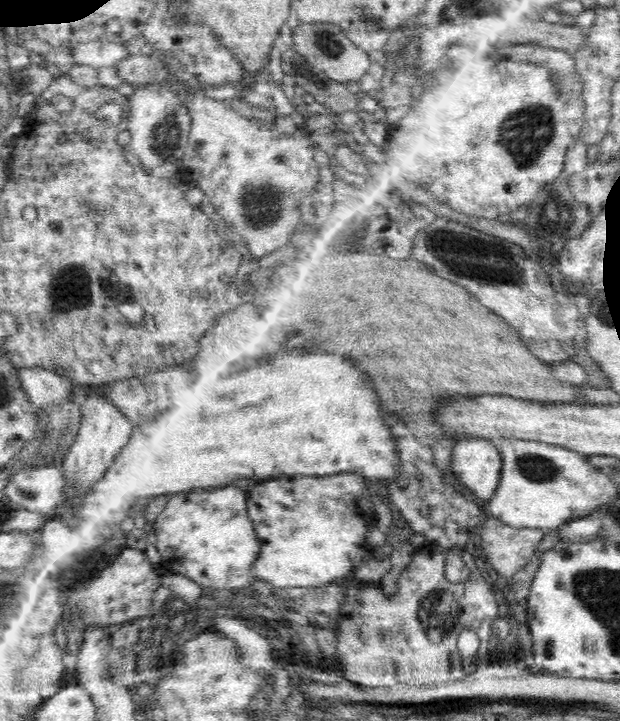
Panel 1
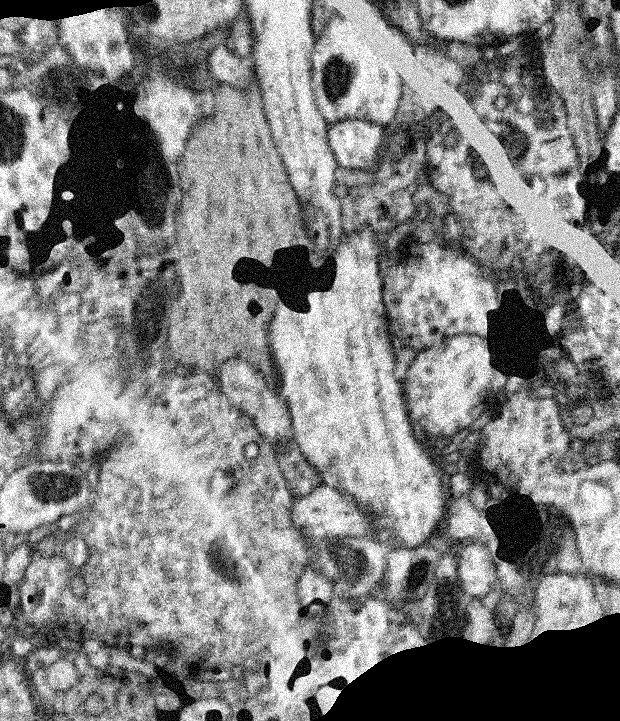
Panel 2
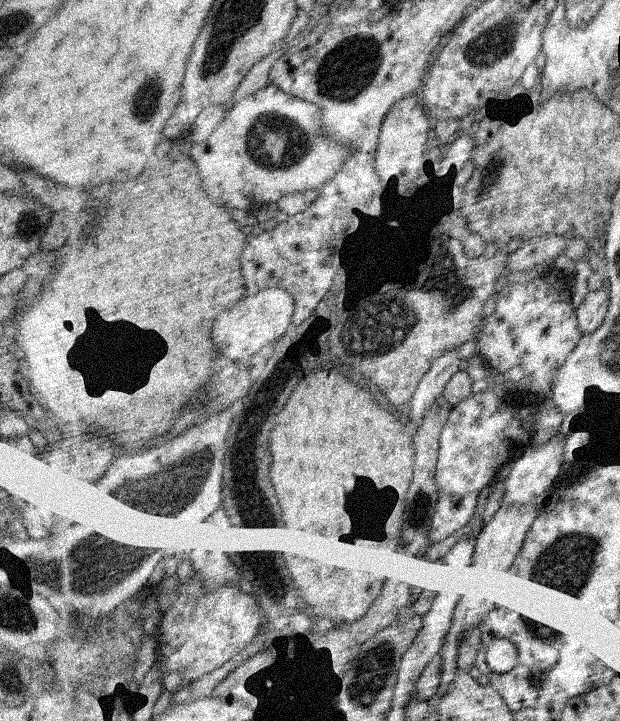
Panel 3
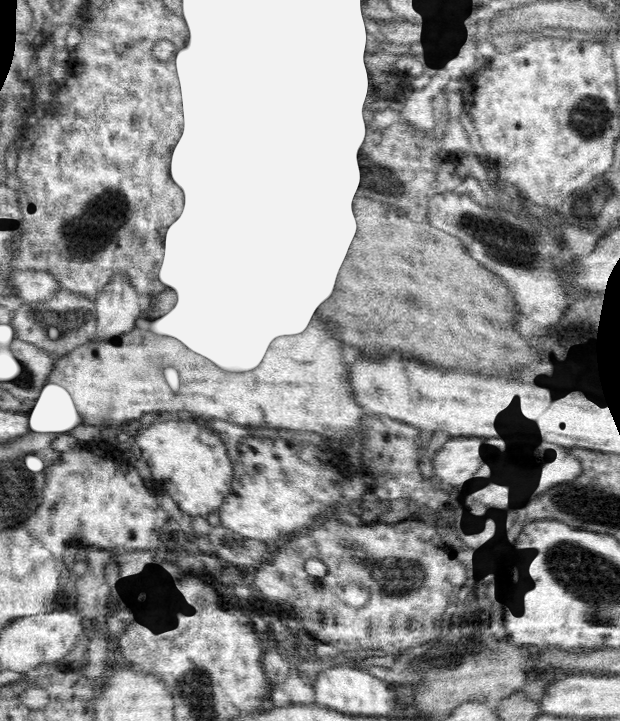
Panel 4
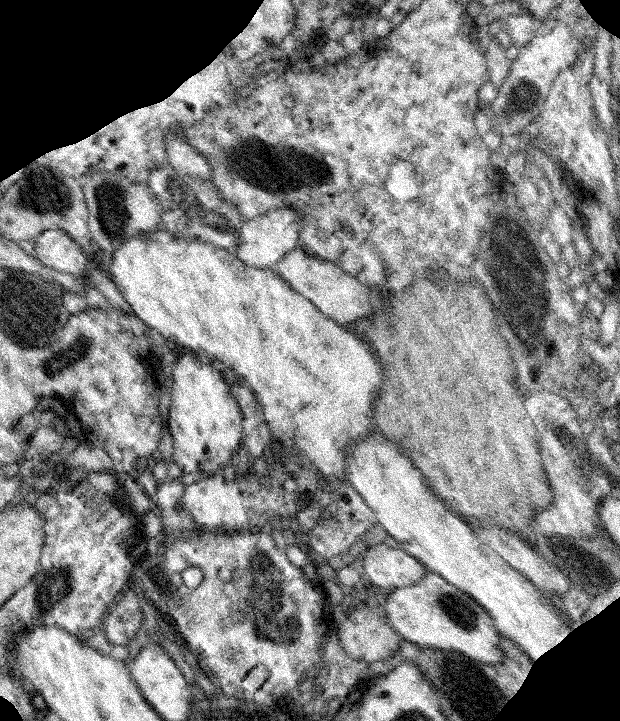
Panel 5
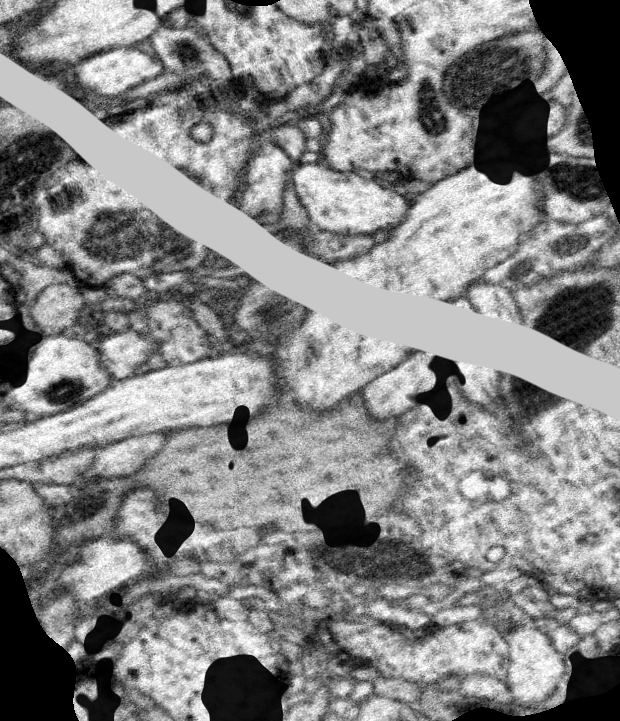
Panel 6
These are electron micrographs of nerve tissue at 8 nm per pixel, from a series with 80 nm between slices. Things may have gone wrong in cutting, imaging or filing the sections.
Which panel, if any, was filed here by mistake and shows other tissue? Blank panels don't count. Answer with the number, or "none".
3

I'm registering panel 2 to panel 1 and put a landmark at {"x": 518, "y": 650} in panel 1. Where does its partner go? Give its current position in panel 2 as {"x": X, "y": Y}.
{"x": 527, "y": 45}

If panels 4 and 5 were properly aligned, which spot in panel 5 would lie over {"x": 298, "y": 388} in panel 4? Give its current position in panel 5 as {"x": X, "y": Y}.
{"x": 331, "y": 435}

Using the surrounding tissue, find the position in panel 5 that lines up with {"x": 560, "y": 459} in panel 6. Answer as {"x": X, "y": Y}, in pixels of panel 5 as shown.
{"x": 344, "y": 128}

